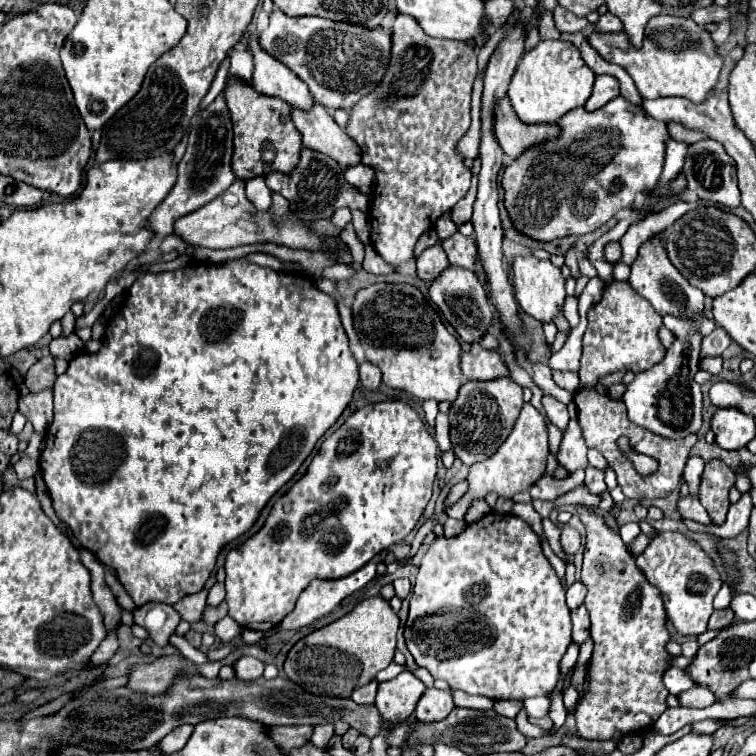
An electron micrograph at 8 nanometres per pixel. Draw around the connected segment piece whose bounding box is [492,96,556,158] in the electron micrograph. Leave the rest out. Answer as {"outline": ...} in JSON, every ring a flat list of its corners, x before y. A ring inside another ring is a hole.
{"outline":[[504,96,494,108,494,136,508,158,520,156,528,144,544,140,544,136,556,136,556,124,526,124,522,122,514,108,510,106,508,96]]}

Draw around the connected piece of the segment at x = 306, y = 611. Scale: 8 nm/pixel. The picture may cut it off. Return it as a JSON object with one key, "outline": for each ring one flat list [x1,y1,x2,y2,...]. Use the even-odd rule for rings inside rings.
{"outline":[[386,552,376,556,364,568,340,578,340,580,312,580,300,594,296,608,280,622,280,630,298,630,314,620,332,612,344,598,364,588,376,574,376,564,386,558]]}

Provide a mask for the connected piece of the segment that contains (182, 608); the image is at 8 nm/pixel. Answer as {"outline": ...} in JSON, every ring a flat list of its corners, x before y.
{"outline":[[200,590,198,594,190,594,190,596,184,596,180,602,174,604,174,610,180,612,182,620,190,622,190,624,196,624,196,622,202,622,202,616,204,616,204,608,206,608,206,590]]}

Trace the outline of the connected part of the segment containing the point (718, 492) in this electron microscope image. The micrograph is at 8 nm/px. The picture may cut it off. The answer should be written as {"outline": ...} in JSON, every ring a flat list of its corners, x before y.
{"outline":[[710,460,700,478,700,504,706,508,712,524,720,526,728,512,728,492,736,484,736,474,720,460]]}

